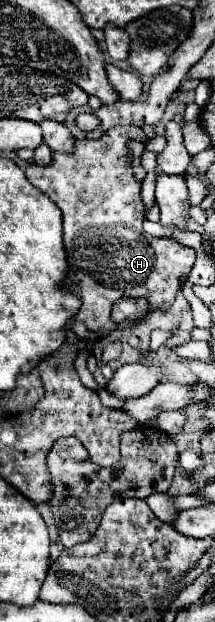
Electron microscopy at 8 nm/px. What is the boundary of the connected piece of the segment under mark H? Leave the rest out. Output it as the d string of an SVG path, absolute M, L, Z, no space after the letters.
M118 126L98 140L76 140L72 154L52 152L52 160L46 166L32 162L26 168L26 178L64 214L64 250L68 262L64 290L82 300L74 320L84 322L88 330L100 336L108 336L114 330L132 330L138 324L134 320L112 320L112 304L118 298L148 300L148 314L168 310L196 262L194 248L144 232L140 182L126 166L130 152L126 142L130 138L146 142L146 134L138 126Z

